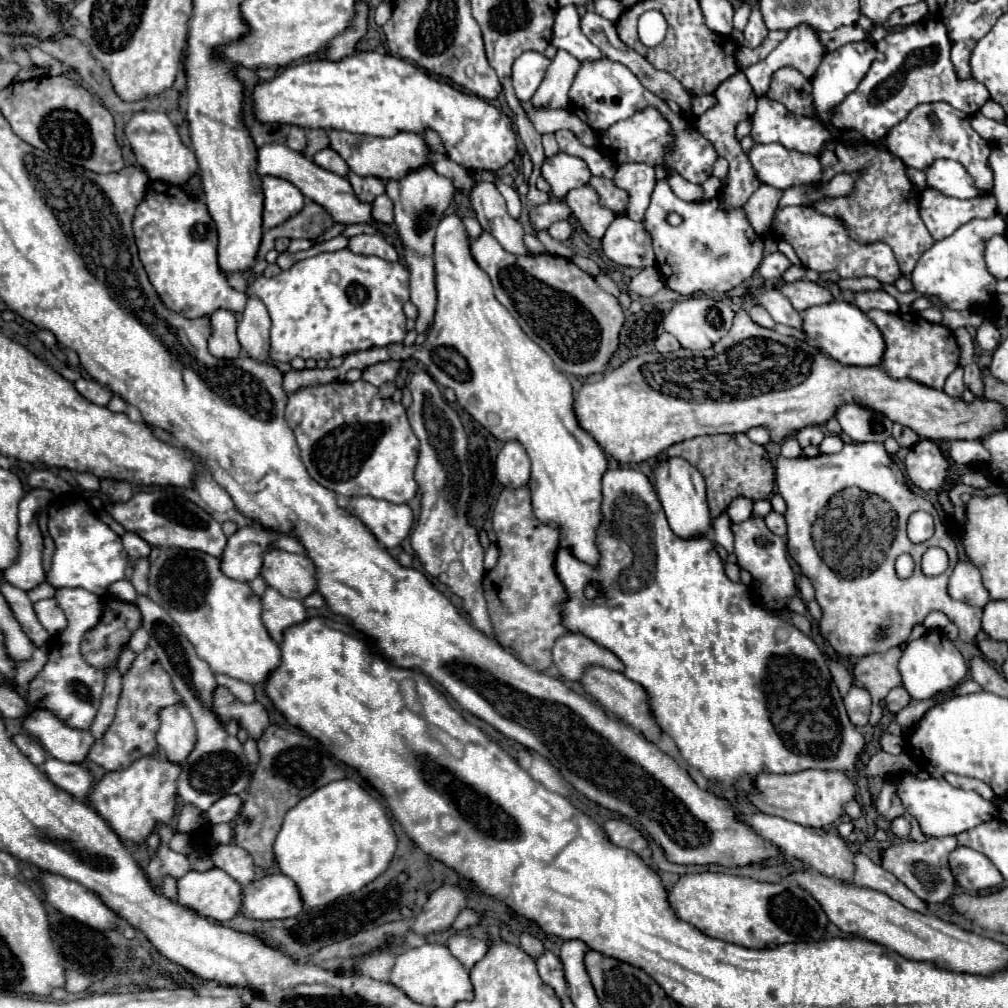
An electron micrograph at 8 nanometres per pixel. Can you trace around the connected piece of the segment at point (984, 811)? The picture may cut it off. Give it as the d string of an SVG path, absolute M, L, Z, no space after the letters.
M909 774L899 778L899 790L897 796L901 798L907 812L917 818L921 830L925 836L955 836L965 830L971 830L983 822L991 822L999 810L993 802L981 798L977 792L967 792L961 788L953 788L943 778L929 778L929 780L917 780Z

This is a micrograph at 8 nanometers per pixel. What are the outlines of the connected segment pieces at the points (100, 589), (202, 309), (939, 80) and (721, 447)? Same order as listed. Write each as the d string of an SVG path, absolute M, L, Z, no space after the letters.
M73 496L69 502L63 502L55 516L49 518L47 528L55 542L55 554L47 572L47 582L53 588L85 588L101 596L109 584L125 576L129 558L121 538L105 522L101 522L99 516L89 512L83 498Z
M153 182L133 218L133 232L139 248L139 260L157 290L163 304L185 316L203 318L225 308L243 312L247 296L229 288L227 276L217 264L217 230L205 204L191 198L181 186Z
M921 20L907 26L907 30L889 34L875 44L879 58L869 68L855 92L839 102L829 118L835 130L857 130L867 140L875 142L907 118L907 114L921 102L949 102L953 108L975 114L989 100L987 88L975 78L961 80L951 62L951 40L941 20Z
M745 434L697 436L691 440L683 440L679 444L673 444L671 448L667 448L665 456L659 456L653 462L653 468L661 460L675 458L675 456L687 460L691 466L695 466L701 472L701 476L709 488L707 498L709 498L709 508L711 508L713 518L717 518L735 496L747 496L751 500L761 500L761 498L767 498L773 490L775 472L773 472L773 464L769 460L769 454L767 454L765 446L751 442Z

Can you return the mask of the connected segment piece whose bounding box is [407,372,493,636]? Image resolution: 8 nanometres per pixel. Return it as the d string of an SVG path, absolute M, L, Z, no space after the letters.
M427 372L413 374L409 390L413 394L413 404L407 410L407 416L421 444L419 462L415 468L415 480L421 492L421 512L417 526L411 532L411 546L427 574L447 584L449 590L463 600L463 610L471 616L473 626L483 634L493 636L481 590L481 578L485 574L483 548L477 530L469 524L467 516L471 500L471 470L467 464L469 440L465 428Z

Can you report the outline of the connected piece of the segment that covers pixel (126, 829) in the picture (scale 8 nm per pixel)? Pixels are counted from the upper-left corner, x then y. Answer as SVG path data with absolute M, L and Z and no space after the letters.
M159 754L141 756L125 770L107 772L93 788L91 804L107 820L113 832L117 832L117 836L131 842L143 842L153 832L159 820L169 824L169 820L173 818L175 796L177 796L175 786L179 772L181 772L181 764L169 762Z

